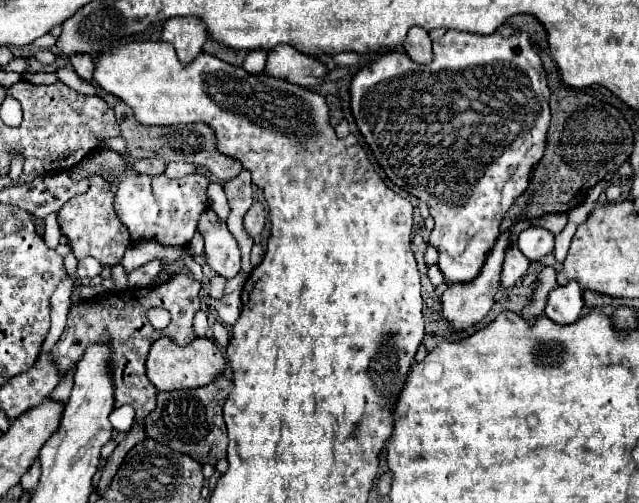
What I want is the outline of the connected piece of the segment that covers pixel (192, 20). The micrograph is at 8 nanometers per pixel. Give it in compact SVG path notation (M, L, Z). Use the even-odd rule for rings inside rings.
M195 16L169 18L163 24L161 40L171 42L175 46L181 62L189 64L203 50L203 44L207 42L205 24L201 24L201 20L197 20Z

